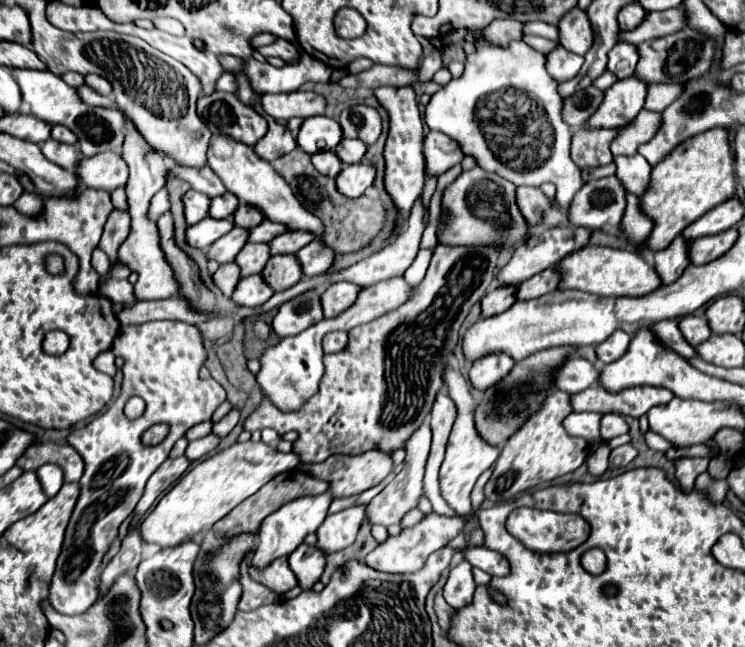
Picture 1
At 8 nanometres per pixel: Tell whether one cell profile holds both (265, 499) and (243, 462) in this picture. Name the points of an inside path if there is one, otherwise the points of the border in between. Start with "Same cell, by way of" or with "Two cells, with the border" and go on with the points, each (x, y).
Two cells, with the border (216, 523), (224, 519), (235, 507), (245, 502), (245, 499), (257, 494), (261, 487), (264, 487), (277, 475), (300, 468)

